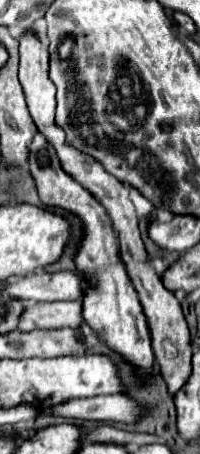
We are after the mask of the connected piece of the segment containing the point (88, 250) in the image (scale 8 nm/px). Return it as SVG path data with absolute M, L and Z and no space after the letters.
M40 132L34 136L34 142L30 144L28 170L36 182L42 204L64 208L76 214L84 222L86 238L76 254L76 266L78 266L78 272L86 276L88 282L92 282L92 286L88 286L82 296L82 318L100 334L100 338L106 342L110 350L122 354L130 364L138 366L138 372L142 376L148 376L154 366L154 352L150 346L148 322L144 318L138 294L126 274L126 266L122 264L120 248L112 230L110 216L106 216L106 210L102 208L102 204L98 204L98 200L86 188L82 188L74 178L70 178L62 170L60 160L54 152L54 146Z

